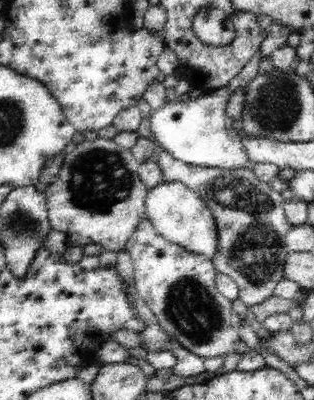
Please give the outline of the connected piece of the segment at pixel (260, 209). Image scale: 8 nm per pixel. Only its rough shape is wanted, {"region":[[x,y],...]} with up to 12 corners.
{"region":[[158,145],[165,182],[194,190],[219,234],[216,272],[247,307],[290,254],[286,200],[251,169],[187,165]]}

